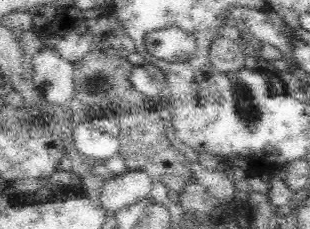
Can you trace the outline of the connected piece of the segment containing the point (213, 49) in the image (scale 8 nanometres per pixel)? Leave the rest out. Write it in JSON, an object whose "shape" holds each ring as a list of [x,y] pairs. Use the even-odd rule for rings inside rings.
{"shape":[[[219,35],[213,40],[208,52],[210,63],[215,70],[225,74],[245,73],[243,64],[246,49],[245,43],[235,43]]]}

